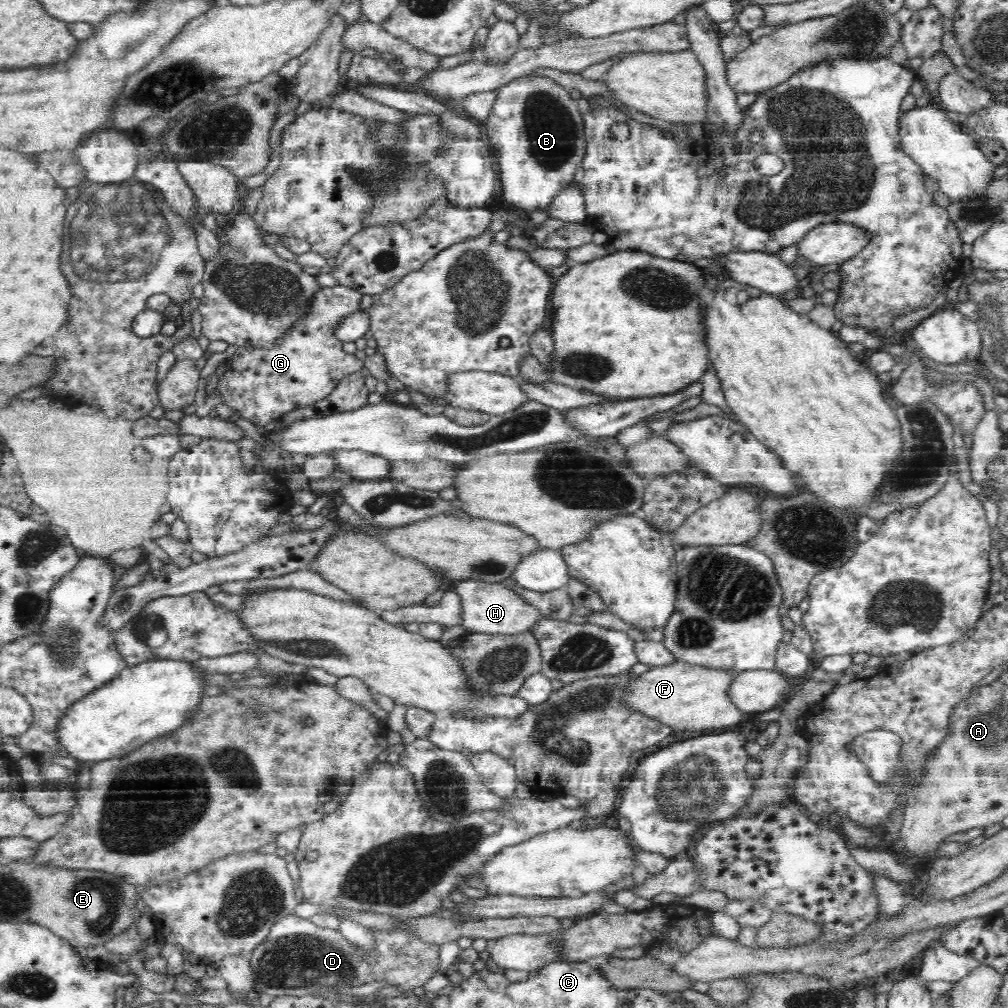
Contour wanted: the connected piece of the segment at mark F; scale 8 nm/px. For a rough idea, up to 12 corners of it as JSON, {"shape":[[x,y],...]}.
{"shape":[[677,660],[627,702],[674,730],[719,730],[745,712],[737,668]]}

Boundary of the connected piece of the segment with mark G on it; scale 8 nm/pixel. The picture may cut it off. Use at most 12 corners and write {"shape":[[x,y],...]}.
{"shape":[[318,285],[273,343],[225,361],[223,403],[264,427],[365,366],[336,335],[359,290]]}

